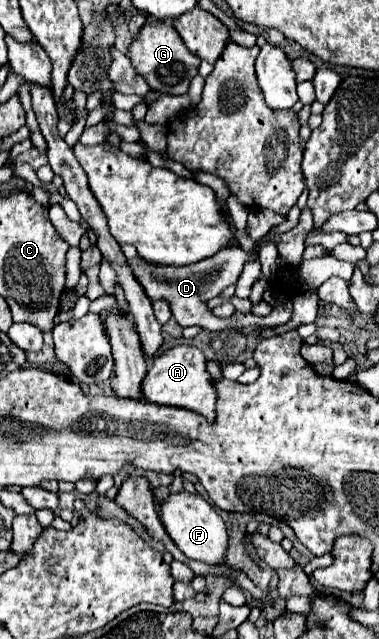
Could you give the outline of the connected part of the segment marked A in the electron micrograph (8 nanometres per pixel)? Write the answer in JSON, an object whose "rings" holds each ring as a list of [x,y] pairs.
{"rings":[[[175,346],[165,350],[163,354],[155,356],[149,364],[147,376],[141,384],[141,394],[145,400],[155,404],[169,404],[193,410],[205,416],[209,422],[215,418],[215,388],[211,386],[209,372],[205,368],[205,356],[199,348],[193,346]]]}

